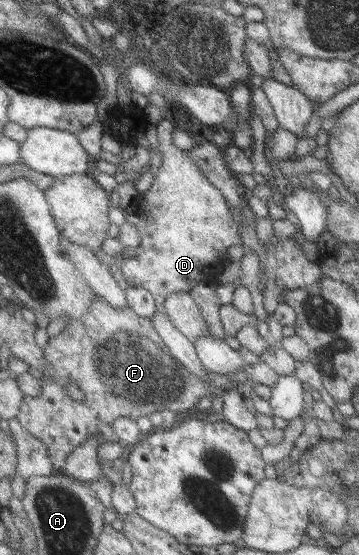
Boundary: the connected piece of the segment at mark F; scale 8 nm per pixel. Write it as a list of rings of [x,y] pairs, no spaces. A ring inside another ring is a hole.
[[[96,294],[93,306],[86,315],[80,320],[70,321],[62,332],[47,341],[44,346],[44,359],[51,374],[42,375],[42,393],[39,397],[26,396],[16,419],[31,435],[36,435],[36,438],[44,442],[57,473],[66,465],[66,459],[92,435],[96,435],[98,439],[104,439],[104,442],[121,442],[118,434],[114,432],[114,421],[120,417],[137,421],[142,416],[150,416],[164,409],[189,415],[193,411],[198,411],[200,398],[204,396],[209,398],[210,394],[214,397],[218,390],[226,391],[228,384],[245,383],[248,380],[253,384],[262,384],[271,388],[279,378],[262,362],[246,365],[233,374],[207,372],[207,378],[196,376],[169,354],[165,341],[154,328],[154,322],[150,318],[134,313],[129,307],[113,308]],[[68,382],[78,384],[78,388],[84,392],[86,399],[82,401],[74,399],[70,392],[66,391]]]

